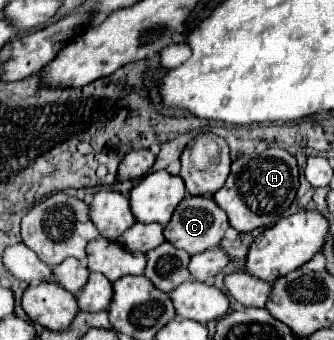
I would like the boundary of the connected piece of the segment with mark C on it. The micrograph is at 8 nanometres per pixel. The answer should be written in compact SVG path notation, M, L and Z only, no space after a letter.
M187 194L179 206L175 208L171 220L167 222L165 230L163 230L163 236L167 242L171 242L175 248L195 248L195 250L185 250L189 254L199 254L199 252L205 252L207 248L215 248L219 246L225 230L227 230L229 222L227 222L227 216L225 212L209 198L209 196L191 196Z

